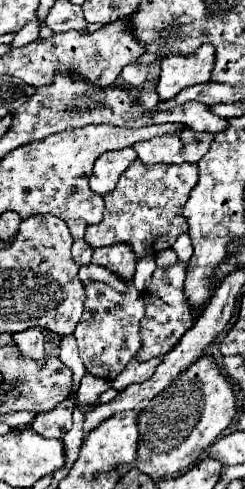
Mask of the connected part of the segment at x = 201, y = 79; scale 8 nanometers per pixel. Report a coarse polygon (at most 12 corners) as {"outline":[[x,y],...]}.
{"outline":[[200,46],[192,56],[162,60],[158,94],[210,82],[216,50]]}

